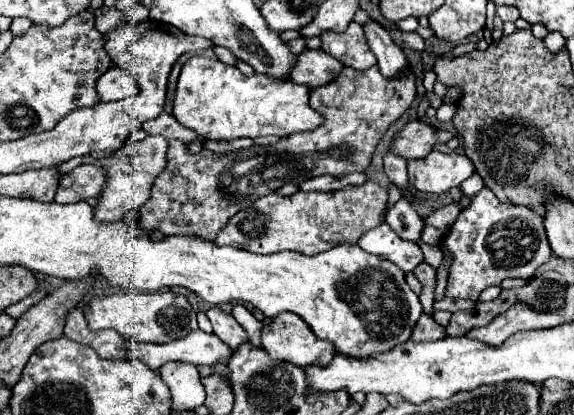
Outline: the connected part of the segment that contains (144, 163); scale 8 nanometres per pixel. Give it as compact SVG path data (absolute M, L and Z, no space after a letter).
M154 135L154 137L146 137L132 145L124 145L122 149L116 151L114 157L108 157L108 159L92 159L88 155L70 159L74 163L76 161L78 163L96 163L96 165L104 167L108 173L108 183L100 195L100 205L94 211L98 221L120 221L126 211L140 209L146 203L146 199L150 195L150 187L166 163L166 149L168 149L168 141L160 135Z

